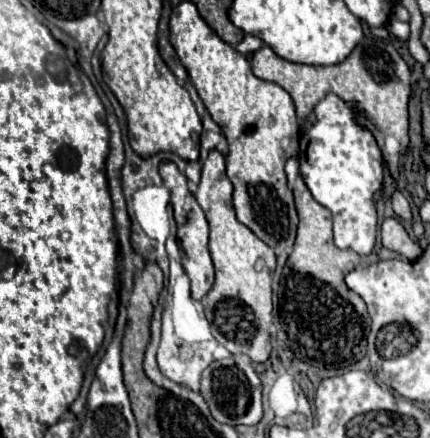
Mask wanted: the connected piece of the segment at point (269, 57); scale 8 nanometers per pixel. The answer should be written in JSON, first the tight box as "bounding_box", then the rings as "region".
{"bounding_box":[252,32,410,152],"region":[[[366,32],[366,36],[358,42],[352,54],[334,66],[306,66],[294,64],[274,54],[270,46],[262,46],[252,56],[252,72],[254,76],[274,82],[282,86],[294,100],[298,118],[306,118],[314,106],[328,94],[334,92],[342,100],[356,100],[358,112],[362,120],[368,122],[368,128],[378,146],[384,148],[384,138],[394,136],[400,140],[400,152],[408,148],[408,96],[410,96],[410,70],[406,62],[400,58],[396,48],[380,38],[374,38]]]}

